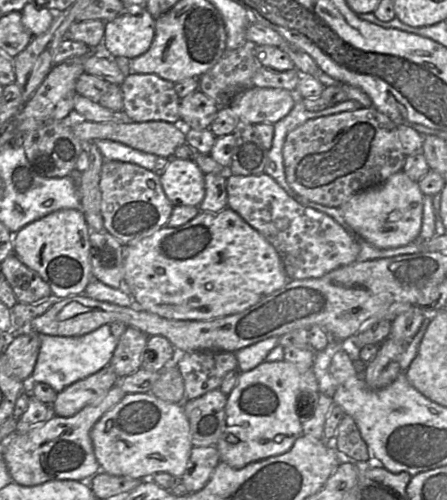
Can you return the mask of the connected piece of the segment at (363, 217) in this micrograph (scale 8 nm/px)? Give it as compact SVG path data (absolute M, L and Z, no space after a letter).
M398 171L383 183L354 194L338 209L349 226L372 245L383 249L408 245L418 239L422 226L424 195L417 182Z

